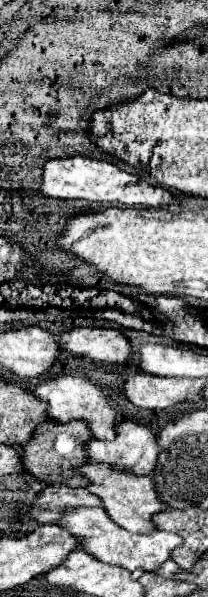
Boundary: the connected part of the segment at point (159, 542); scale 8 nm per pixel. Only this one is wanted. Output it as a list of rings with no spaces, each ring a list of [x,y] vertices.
[[[80,507],[80,509],[66,511],[66,515],[56,523],[64,525],[72,535],[76,535],[80,539],[82,549],[86,549],[88,553],[92,553],[94,557],[98,557],[104,563],[120,565],[128,571],[134,571],[138,567],[144,571],[154,571],[170,559],[170,553],[176,547],[180,547],[184,543],[184,539],[180,535],[170,533],[170,531],[156,531],[150,535],[130,533],[130,531],[122,529],[120,525],[116,525],[102,507]]]

